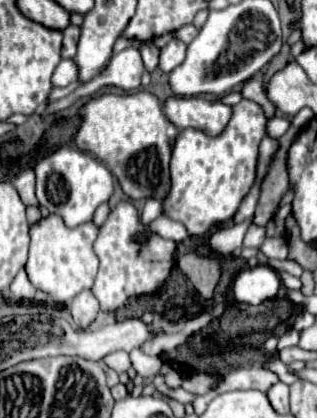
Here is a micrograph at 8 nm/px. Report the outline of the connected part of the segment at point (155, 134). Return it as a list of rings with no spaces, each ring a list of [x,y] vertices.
[[[136,91],[128,95],[106,93],[92,97],[78,109],[78,115],[82,119],[74,135],[78,149],[106,163],[128,197],[164,199],[168,191],[168,161],[178,127],[164,117],[162,105],[152,93]]]

